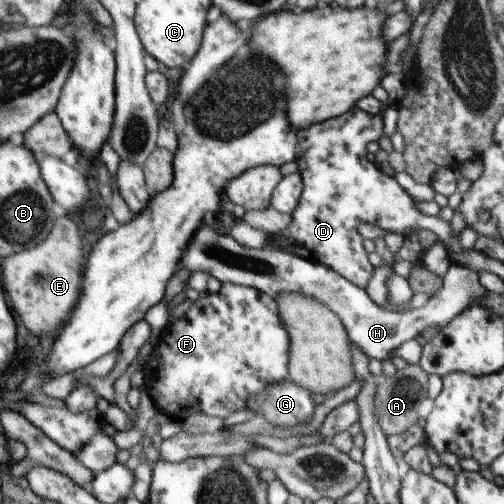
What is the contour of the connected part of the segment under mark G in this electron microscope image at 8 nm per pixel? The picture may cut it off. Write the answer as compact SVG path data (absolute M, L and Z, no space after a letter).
M286 379L265 388L251 400L248 407L278 428L294 428L312 420L317 405L313 396L308 390Z

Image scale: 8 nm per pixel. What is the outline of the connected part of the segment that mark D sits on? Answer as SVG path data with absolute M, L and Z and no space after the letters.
M354 107L342 116L297 130L298 157L295 161L303 180L303 190L298 206L291 212L290 226L272 236L274 240L268 244L268 249L295 253L323 264L363 289L372 278L374 267L368 261L358 224L386 228L405 238L413 235L413 230L430 230L443 242L450 260L463 250L459 235L450 222L422 214L410 194L406 194L396 179L384 174L373 161L366 148L368 143L379 140L384 134L386 127L382 118L383 115Z

